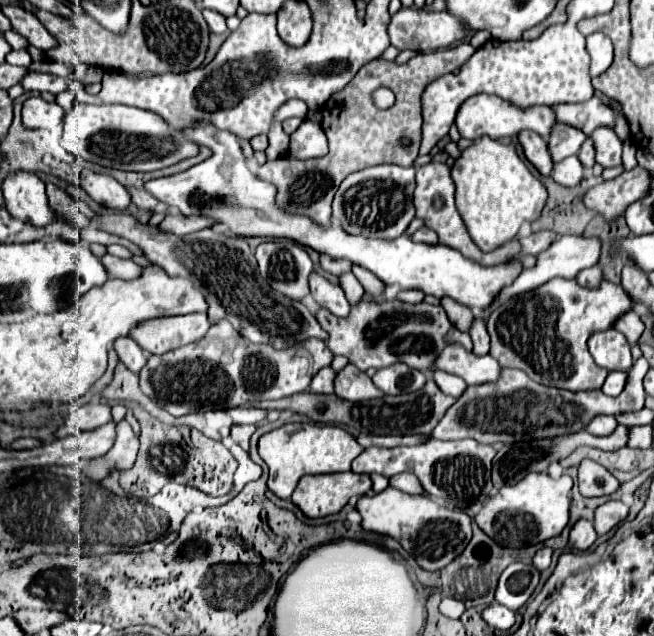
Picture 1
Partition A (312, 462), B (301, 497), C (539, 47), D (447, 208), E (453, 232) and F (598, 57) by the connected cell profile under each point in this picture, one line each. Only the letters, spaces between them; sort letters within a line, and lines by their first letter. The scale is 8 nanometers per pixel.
A
B
C
D E
F

